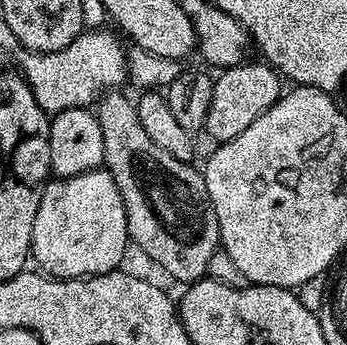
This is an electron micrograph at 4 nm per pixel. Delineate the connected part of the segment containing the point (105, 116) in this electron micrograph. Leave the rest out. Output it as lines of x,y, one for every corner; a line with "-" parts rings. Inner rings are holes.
108,91
99,98
97,102
97,116
99,118
99,126
101,127
101,139
105,141
105,151
103,152
103,165
108,173
110,173
113,183
117,183
117,191
121,193
123,206
125,207
125,215
127,216
127,236
135,245
148,257
151,261
156,261
165,272
171,277
176,277
183,283
192,281
201,281
208,276
207,268
209,261
218,252
221,247
219,239
219,224
213,220
211,214
211,203
207,200
207,184
203,182
202,172
194,164
178,161
173,159
173,155
168,155
166,151
161,151
161,147
157,147
157,143
153,143
153,139
149,139
149,135
145,135
145,130
141,128
141,119
137,119
137,111
135,110
135,101
132,98
122,97
122,92

